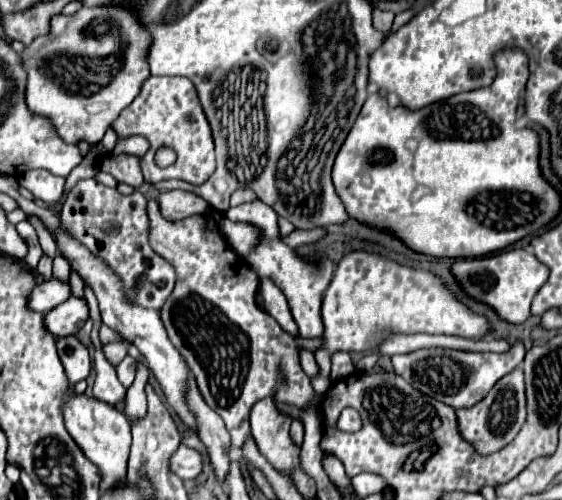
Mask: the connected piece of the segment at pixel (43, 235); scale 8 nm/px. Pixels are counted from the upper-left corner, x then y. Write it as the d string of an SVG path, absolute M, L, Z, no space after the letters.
M28 215L27 220L35 228L43 252L54 259L57 256L57 246L45 225L36 215Z

